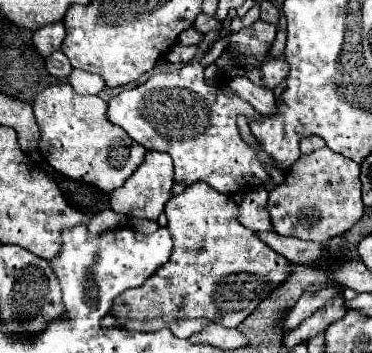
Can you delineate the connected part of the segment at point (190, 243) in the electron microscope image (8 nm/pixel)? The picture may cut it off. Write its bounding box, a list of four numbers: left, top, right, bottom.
[111,181,291,327]

